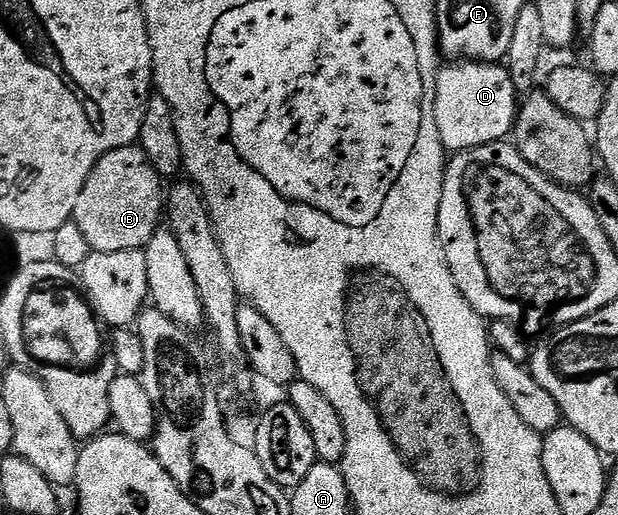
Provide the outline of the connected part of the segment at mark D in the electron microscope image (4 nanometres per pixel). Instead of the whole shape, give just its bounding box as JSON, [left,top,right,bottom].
[435,60,519,151]

